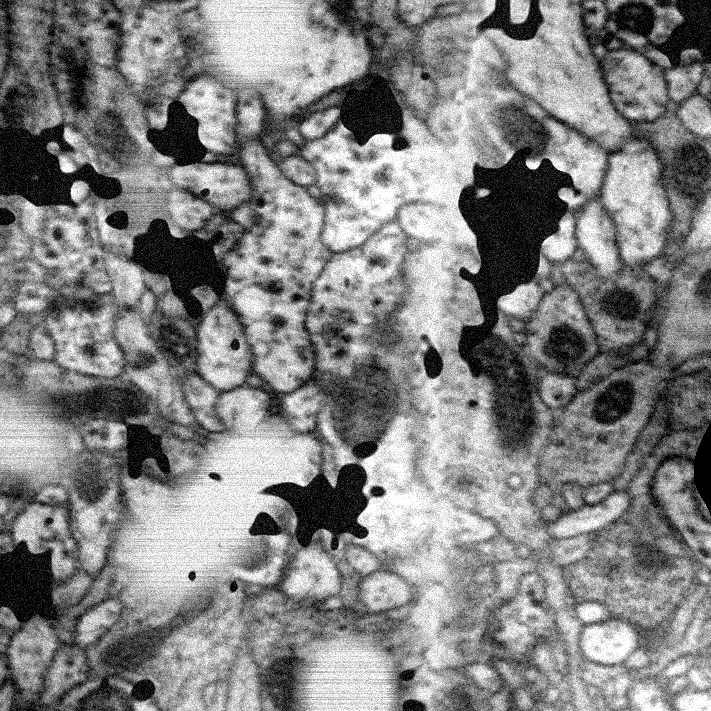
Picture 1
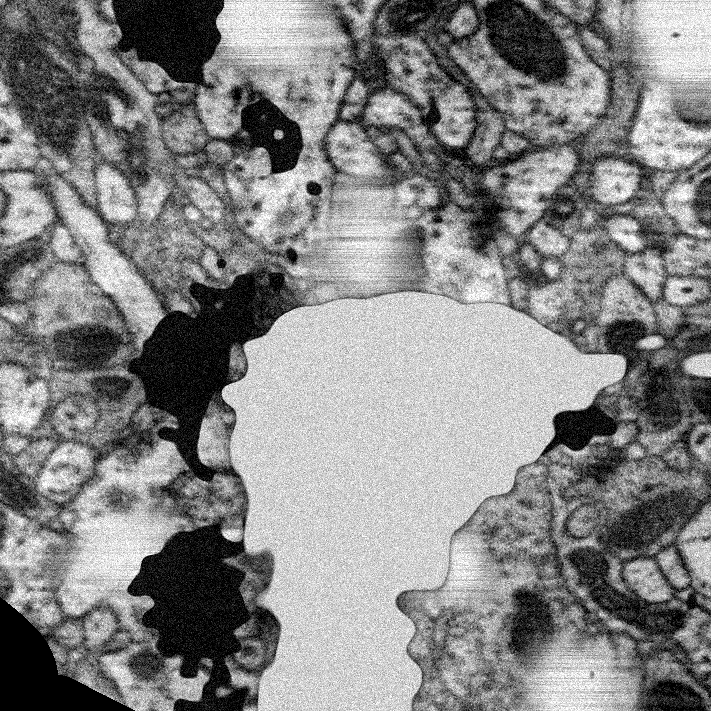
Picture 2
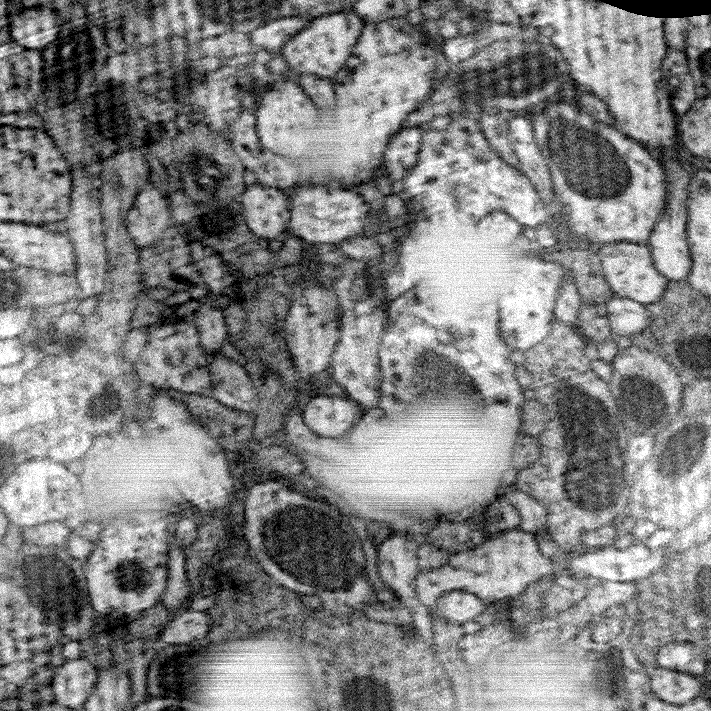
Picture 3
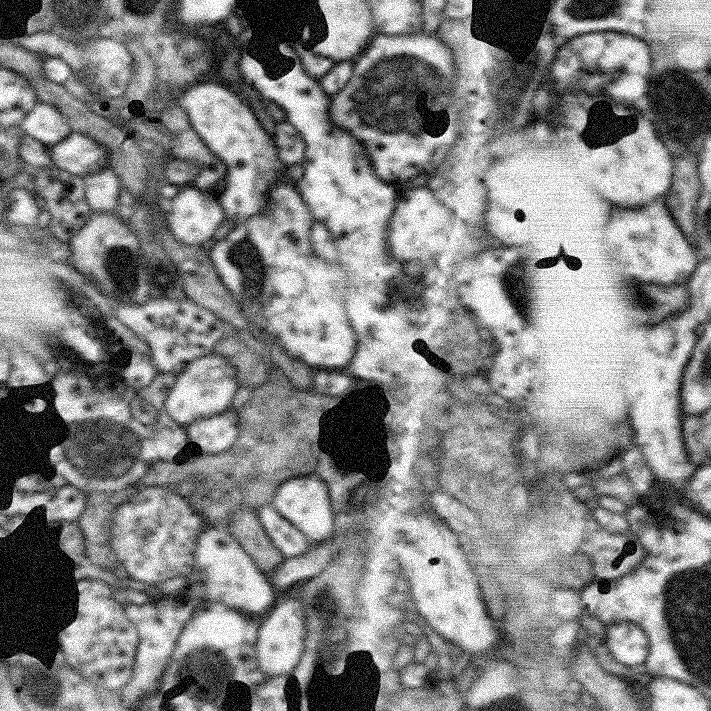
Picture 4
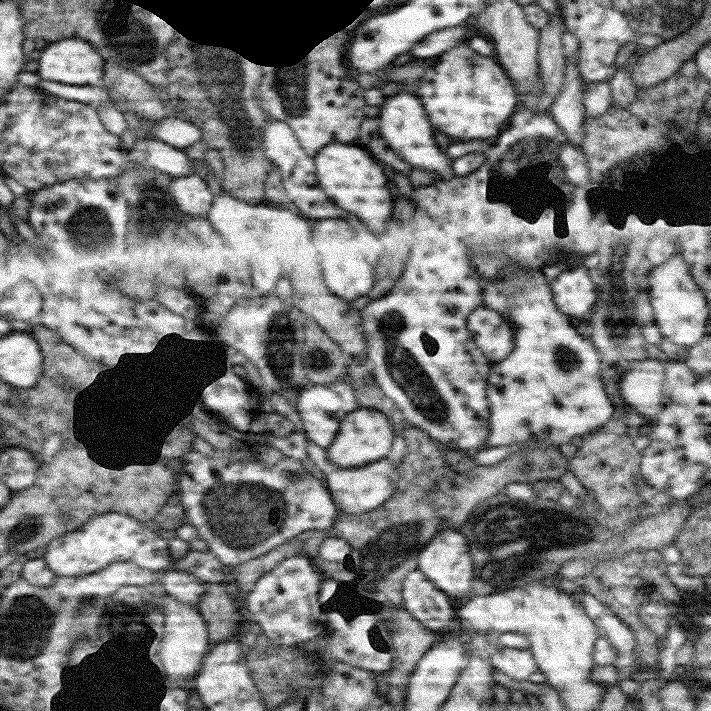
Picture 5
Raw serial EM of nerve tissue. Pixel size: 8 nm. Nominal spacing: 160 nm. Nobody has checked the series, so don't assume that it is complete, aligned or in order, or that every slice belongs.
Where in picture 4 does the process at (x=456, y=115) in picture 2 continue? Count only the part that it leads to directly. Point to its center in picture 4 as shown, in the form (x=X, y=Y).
(x=420, y=222)

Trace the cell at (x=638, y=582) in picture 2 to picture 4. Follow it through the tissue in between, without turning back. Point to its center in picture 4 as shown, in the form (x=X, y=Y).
(x=629, y=643)

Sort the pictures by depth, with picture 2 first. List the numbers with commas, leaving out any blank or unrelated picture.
2, 3, 1, 5, 4

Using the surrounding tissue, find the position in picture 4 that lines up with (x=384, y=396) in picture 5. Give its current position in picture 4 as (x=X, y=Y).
(x=232, y=328)

